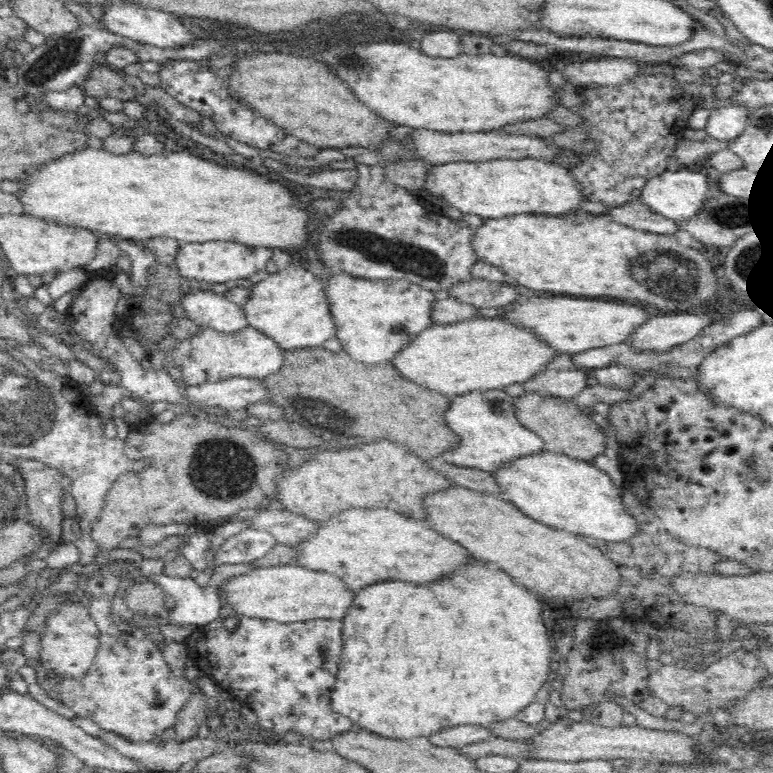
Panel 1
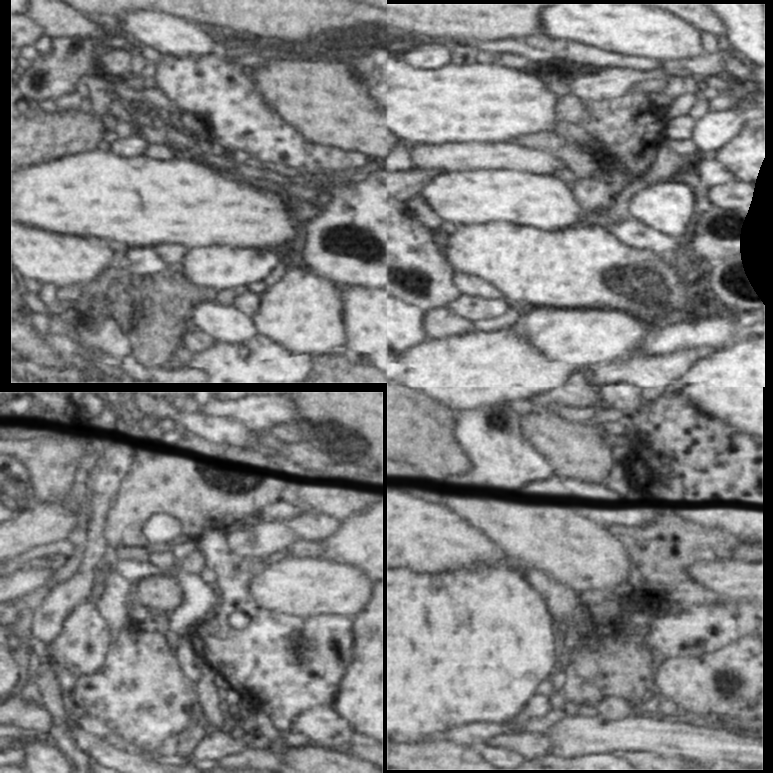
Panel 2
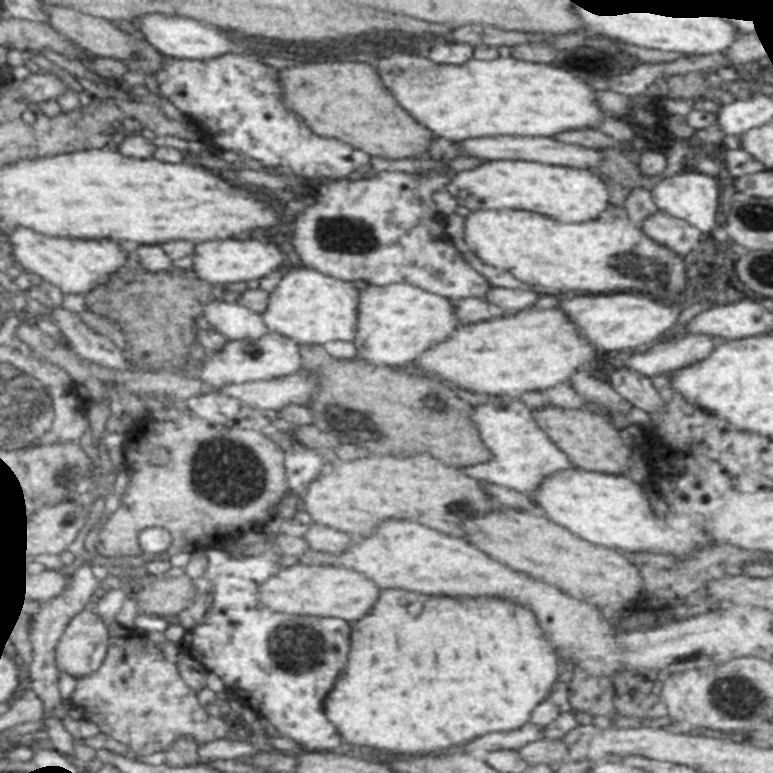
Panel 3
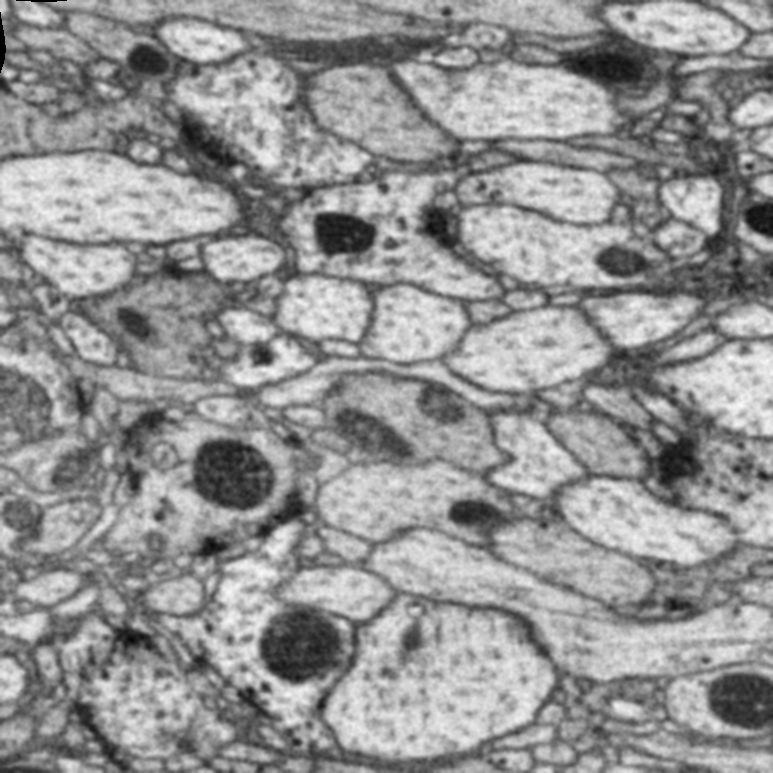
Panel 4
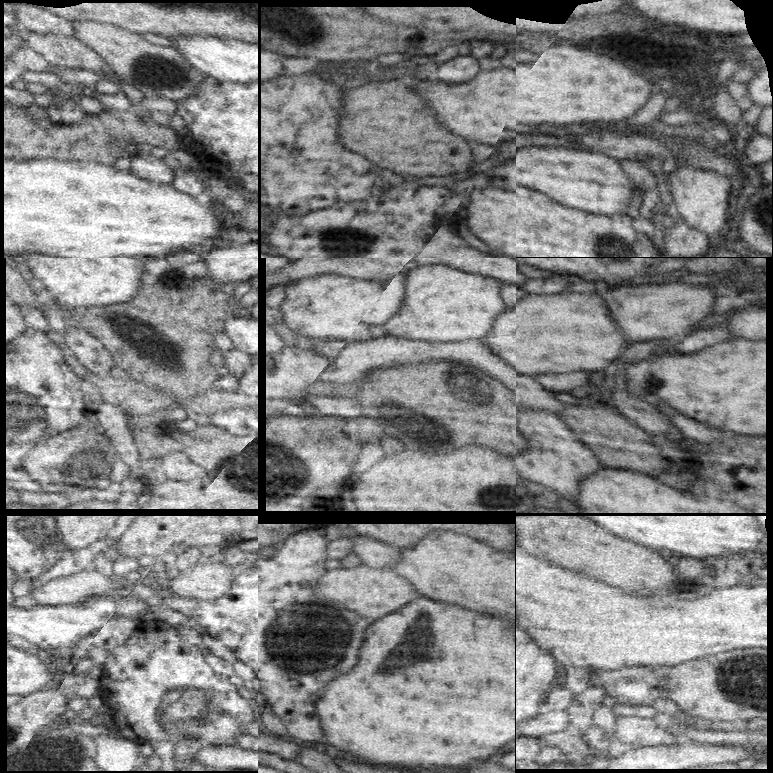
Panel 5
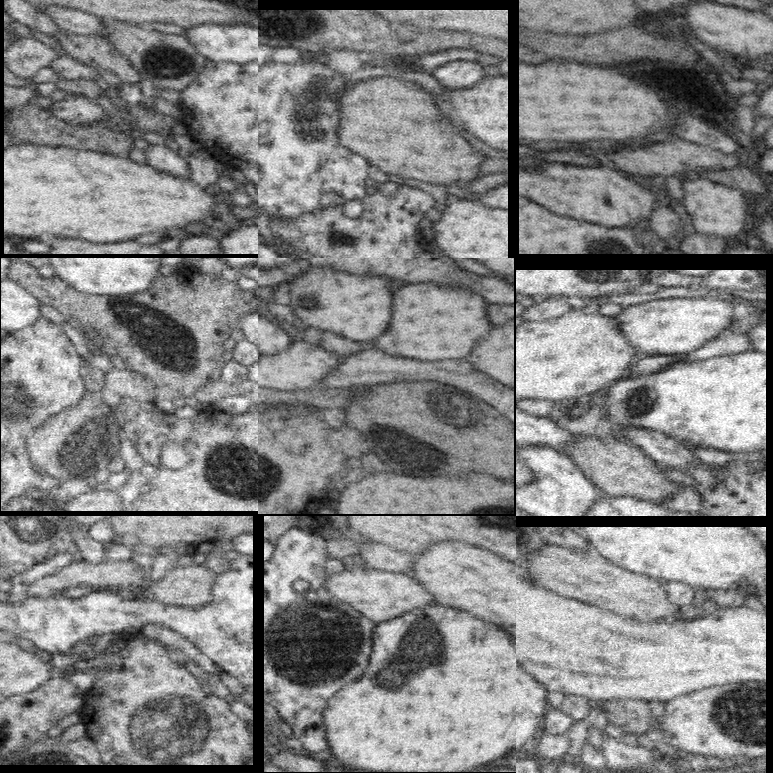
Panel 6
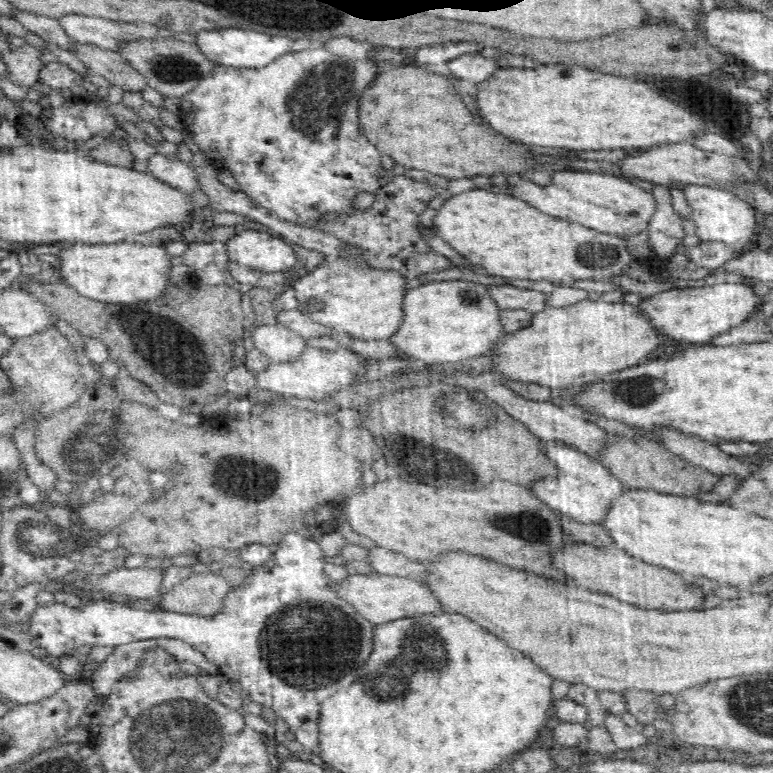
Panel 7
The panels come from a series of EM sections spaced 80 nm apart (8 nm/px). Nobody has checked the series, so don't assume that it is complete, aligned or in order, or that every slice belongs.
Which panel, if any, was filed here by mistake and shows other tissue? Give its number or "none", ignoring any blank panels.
none

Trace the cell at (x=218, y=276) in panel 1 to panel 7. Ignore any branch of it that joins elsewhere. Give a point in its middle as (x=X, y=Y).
(x=265, y=252)

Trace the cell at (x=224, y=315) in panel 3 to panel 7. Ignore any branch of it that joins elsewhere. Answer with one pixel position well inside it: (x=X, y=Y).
(x=281, y=344)

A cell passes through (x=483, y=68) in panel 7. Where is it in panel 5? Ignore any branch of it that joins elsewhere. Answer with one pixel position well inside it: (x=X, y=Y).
(x=464, y=70)

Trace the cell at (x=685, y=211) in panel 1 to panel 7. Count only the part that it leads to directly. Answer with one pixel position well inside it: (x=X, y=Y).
(x=721, y=216)

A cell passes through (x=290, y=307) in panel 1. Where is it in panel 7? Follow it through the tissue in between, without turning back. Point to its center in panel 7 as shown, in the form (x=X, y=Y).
(x=368, y=303)

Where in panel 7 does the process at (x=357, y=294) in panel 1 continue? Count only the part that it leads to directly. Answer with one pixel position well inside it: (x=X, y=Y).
(x=446, y=322)

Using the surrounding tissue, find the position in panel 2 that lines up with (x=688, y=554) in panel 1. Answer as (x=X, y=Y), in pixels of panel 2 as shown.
(x=689, y=537)

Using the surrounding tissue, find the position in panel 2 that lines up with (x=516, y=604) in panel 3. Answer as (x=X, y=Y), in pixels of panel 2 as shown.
(x=517, y=589)

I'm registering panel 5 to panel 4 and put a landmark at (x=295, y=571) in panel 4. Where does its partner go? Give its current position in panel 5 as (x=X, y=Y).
(x=308, y=571)

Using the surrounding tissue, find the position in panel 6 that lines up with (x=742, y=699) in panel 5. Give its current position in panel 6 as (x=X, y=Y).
(x=733, y=732)

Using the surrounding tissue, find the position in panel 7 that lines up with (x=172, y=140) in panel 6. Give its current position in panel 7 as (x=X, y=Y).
(x=168, y=144)

